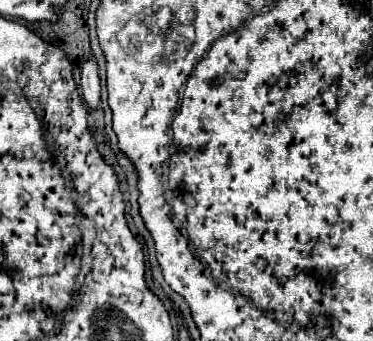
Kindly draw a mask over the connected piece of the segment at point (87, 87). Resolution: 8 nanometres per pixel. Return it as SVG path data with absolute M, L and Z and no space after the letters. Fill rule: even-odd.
M85 60L81 66L81 92L89 110L97 110L101 104L101 88L97 76L97 64L93 60Z

